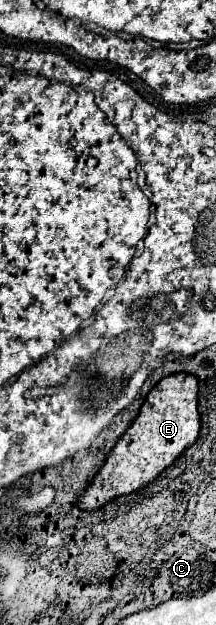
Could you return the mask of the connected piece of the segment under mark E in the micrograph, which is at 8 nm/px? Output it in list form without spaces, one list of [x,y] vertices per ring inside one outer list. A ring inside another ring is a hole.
[[[171,374],[167,378],[163,378],[147,396],[147,400],[143,402],[137,418],[133,420],[133,424],[125,430],[125,434],[117,440],[117,444],[111,448],[107,460],[101,464],[97,476],[91,480],[91,484],[87,486],[87,490],[81,494],[81,508],[87,510],[97,510],[99,506],[103,506],[107,500],[121,496],[123,492],[133,492],[143,488],[145,484],[149,484],[153,478],[159,476],[159,472],[163,472],[187,446],[191,446],[197,436],[199,436],[199,410],[197,410],[197,388],[199,388],[199,380],[195,380],[195,376],[191,374]]]

